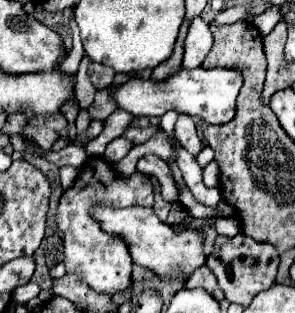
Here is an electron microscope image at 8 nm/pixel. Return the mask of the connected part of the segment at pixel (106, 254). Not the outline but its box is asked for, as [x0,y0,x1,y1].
[58,158,154,296]

